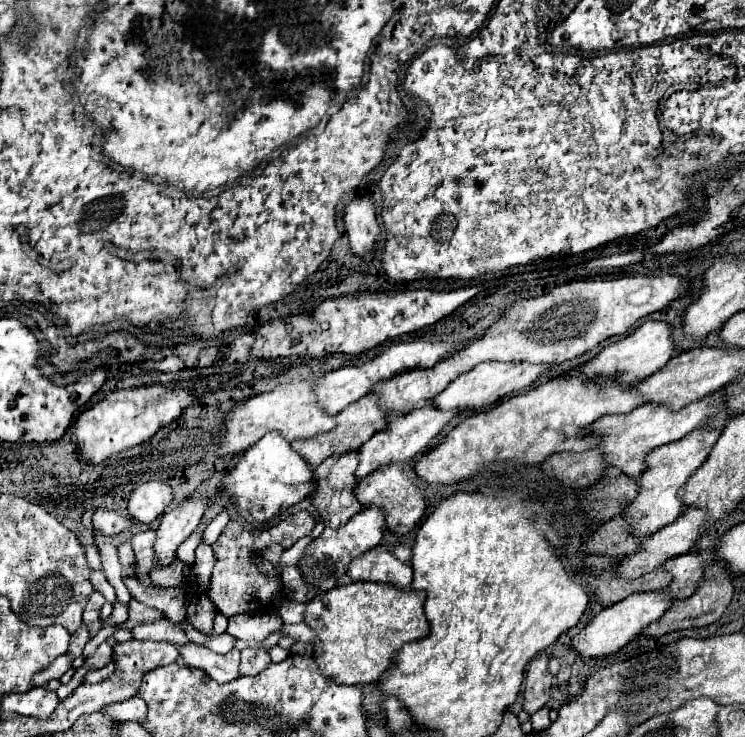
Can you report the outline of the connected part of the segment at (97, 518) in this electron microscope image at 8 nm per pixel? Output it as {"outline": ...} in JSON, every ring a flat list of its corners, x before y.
{"outline":[[98,508,92,516,92,528,104,536,114,536,120,534,122,530,130,528,130,520,120,516,118,512,110,512,104,508]]}

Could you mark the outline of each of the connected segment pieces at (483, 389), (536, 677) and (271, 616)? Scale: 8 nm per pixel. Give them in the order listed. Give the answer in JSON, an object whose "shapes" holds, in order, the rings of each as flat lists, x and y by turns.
{"shapes":[[[482,362,478,366,474,366,470,372,458,376,454,382,448,384,446,390,442,390,440,394,436,394,432,398,432,404,436,408,442,410,460,410,460,412,470,412,470,410,482,410,492,406,496,400,500,400,502,396,508,396,512,392,520,392,524,388,528,388,538,376,540,372,544,372,548,366,546,364,506,364,506,362]],[[540,654,528,664,526,670,522,710,528,712,530,716,542,710,550,700,550,684,552,684,552,674,548,672,548,656]],[[274,609,266,612,238,614,229,618,228,621,226,631,230,635,242,638,242,640,254,638,258,642,262,642,268,634,272,634,284,624]]]}

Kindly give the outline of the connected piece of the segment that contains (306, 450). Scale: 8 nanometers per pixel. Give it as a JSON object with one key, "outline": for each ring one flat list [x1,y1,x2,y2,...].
{"outline":[[368,394,368,396,364,396,362,400,350,404,350,408,344,408,342,412,338,412,338,414,336,414,336,422,338,422,338,424,336,424,334,430,330,430,330,432,326,432,326,434,318,434,318,436,314,436,314,438,310,438,310,440,300,440,300,442,294,442,294,444,292,444,292,448,294,448,312,468,320,466,320,464,322,464,326,458,330,458,330,456,342,456,342,454,346,454,346,452,358,450,364,442,368,442,368,440,374,436,374,432,378,432,378,430,382,430,382,428,386,426,384,412,378,408,378,398,376,398,374,394]]}

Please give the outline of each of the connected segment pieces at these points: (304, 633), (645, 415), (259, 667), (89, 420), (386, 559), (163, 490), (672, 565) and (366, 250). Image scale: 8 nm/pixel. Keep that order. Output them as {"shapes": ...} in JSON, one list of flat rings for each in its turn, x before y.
{"shapes":[[[300,622,300,624,284,624,284,626,280,628,280,634,282,634,282,636,290,636,290,638,294,638,296,642,298,642,298,640,300,640,300,642,312,642,312,638,314,638,314,630,308,628,304,622]],[[720,394,696,400,678,412,668,410,664,404,646,402,638,408,634,408,634,412,628,412,626,416,602,416,600,420,590,424,582,432,600,438,598,448,600,448,600,454,608,466,622,470,630,478,638,478,644,470,644,458,650,450,654,450,662,444,670,444,670,442,680,440,688,432,700,428,700,424,706,424,706,420,716,416,722,408,726,408,726,402]],[[248,648,242,650,242,662,240,662,240,676,256,676,270,664,268,650,264,648]],[[162,384,118,390,106,396,102,402,82,412,72,428,72,440,78,446,78,454,88,464,102,464,112,454,134,448,152,438,162,426,174,422,184,408,194,402,188,388,170,388]],[[378,546,354,558,348,568,348,576,352,580,380,582,380,584,394,584,398,588,408,588,412,582,412,566,400,562,386,548]],[[152,480,152,482,140,484,132,492,132,496,128,500,128,514,142,524,150,524,160,514,164,514,164,510,168,508,170,502,172,502,170,486,164,482]],[[688,552,666,560,662,568,672,574,672,582,668,584,670,598,684,600,694,594,698,580,704,576,704,558,696,552]],[[356,196,346,206,346,232,350,238,350,248,364,260,372,258,374,242,380,234,376,222,374,200,368,196]]]}

